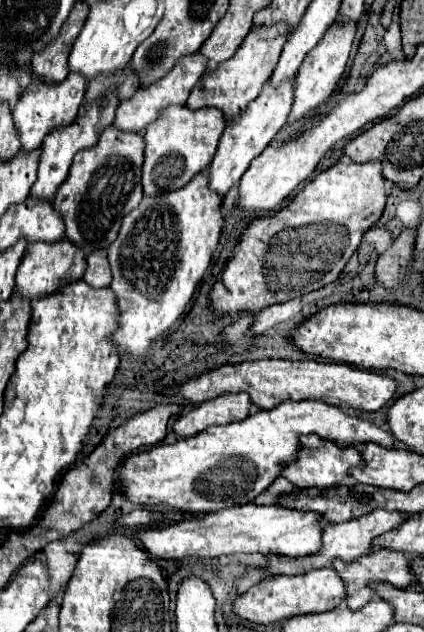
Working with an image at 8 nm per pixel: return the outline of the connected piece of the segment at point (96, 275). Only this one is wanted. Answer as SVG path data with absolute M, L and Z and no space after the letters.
M92 251L88 255L88 267L84 273L84 281L94 289L110 287L112 273L110 273L110 265L106 259L106 251Z

